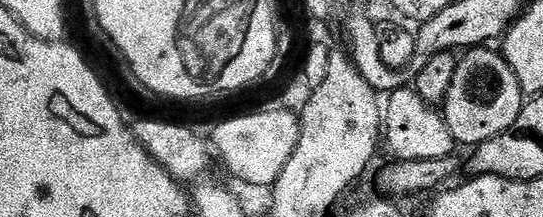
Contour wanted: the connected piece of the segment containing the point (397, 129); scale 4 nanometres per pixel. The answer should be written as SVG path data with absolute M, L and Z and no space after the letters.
M414 87L398 88L386 93L382 110L385 148L392 152L395 160L445 158L456 151L455 139L442 111L427 104L425 98L415 92Z

